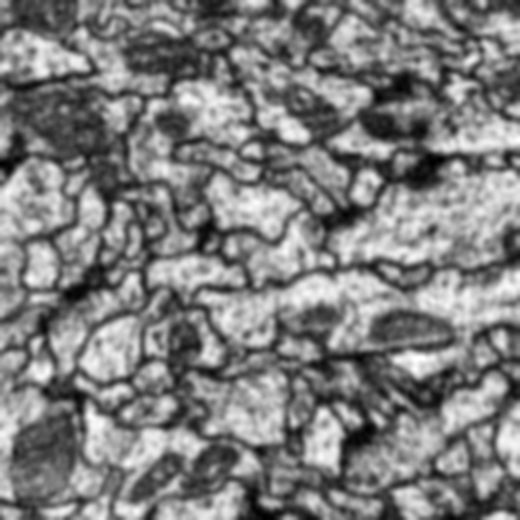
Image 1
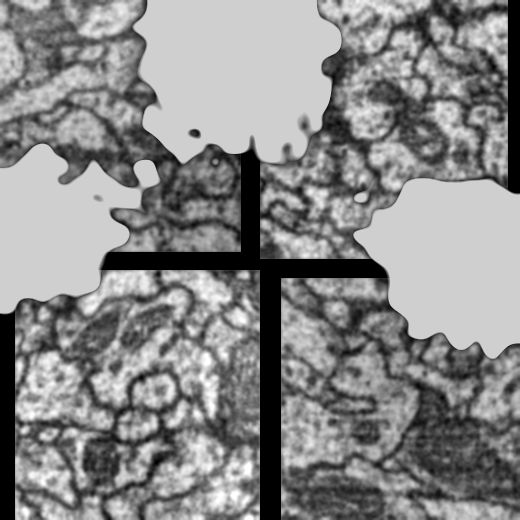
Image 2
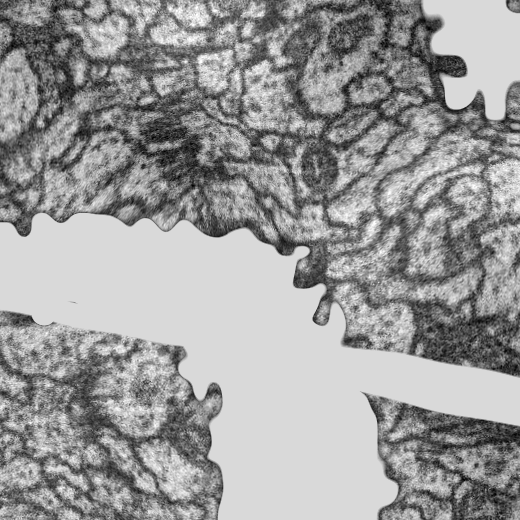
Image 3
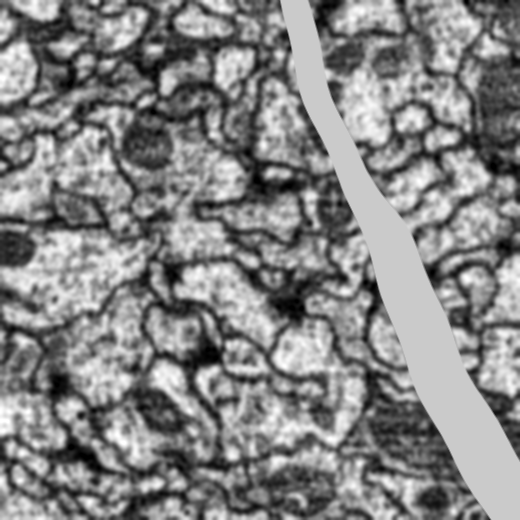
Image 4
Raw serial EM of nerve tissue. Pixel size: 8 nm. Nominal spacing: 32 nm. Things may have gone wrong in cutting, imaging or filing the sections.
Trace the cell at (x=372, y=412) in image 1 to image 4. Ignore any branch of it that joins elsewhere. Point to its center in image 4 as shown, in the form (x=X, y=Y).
(x=146, y=103)

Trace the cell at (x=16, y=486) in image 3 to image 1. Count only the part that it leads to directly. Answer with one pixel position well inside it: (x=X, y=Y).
(x=506, y=96)

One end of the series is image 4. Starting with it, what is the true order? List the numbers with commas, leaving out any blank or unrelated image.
4, 3, 2, 1

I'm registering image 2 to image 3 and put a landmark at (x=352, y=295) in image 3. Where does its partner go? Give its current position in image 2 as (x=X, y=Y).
(x=378, y=357)

